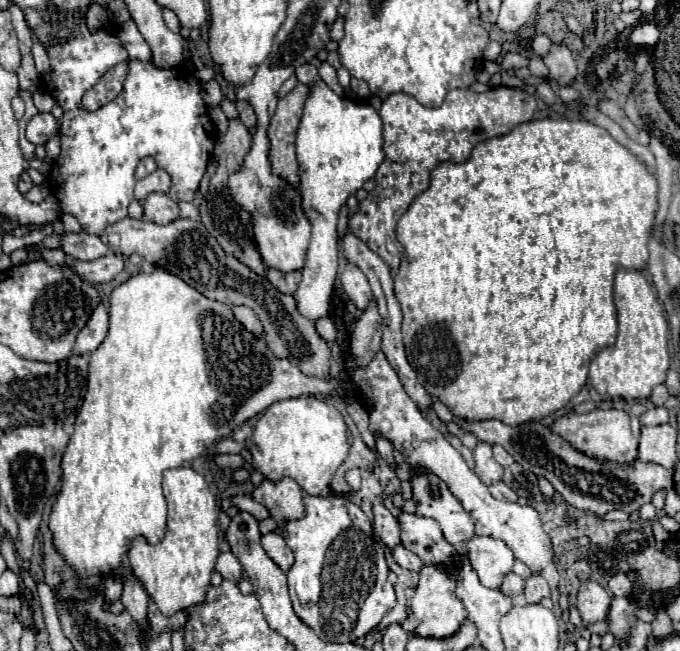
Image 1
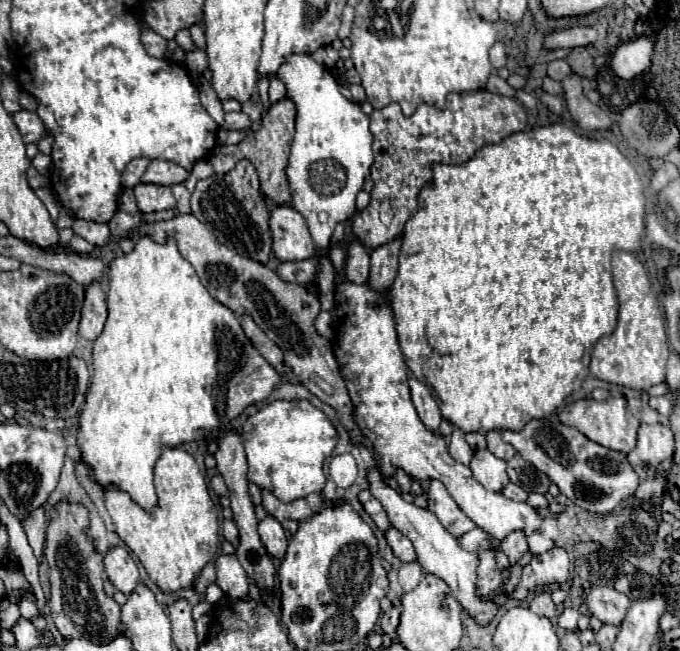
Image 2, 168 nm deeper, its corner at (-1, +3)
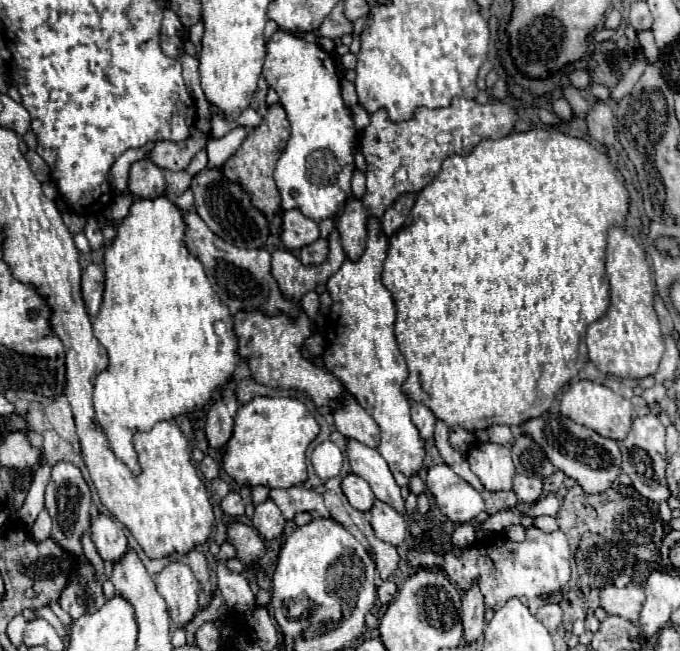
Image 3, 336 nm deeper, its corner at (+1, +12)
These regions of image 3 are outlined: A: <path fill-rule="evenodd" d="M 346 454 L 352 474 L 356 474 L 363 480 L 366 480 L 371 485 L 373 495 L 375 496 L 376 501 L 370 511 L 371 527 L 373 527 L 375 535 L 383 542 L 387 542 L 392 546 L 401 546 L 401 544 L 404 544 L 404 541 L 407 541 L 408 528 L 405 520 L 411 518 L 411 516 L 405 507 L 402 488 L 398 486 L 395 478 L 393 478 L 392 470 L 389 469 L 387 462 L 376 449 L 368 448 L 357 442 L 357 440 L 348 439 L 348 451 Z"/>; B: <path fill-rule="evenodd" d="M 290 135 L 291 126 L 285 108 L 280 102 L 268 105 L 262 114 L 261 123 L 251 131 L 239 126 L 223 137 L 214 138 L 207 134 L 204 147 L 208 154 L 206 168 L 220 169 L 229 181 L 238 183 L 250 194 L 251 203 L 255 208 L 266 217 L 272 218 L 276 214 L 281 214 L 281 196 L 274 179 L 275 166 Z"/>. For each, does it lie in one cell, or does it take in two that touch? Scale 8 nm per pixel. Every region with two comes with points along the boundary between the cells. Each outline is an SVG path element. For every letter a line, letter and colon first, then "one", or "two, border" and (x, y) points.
A: two, border (376, 500), (379, 499), (387, 503), (405, 519)
B: two, border (248, 131), (237, 150), (220, 168)

